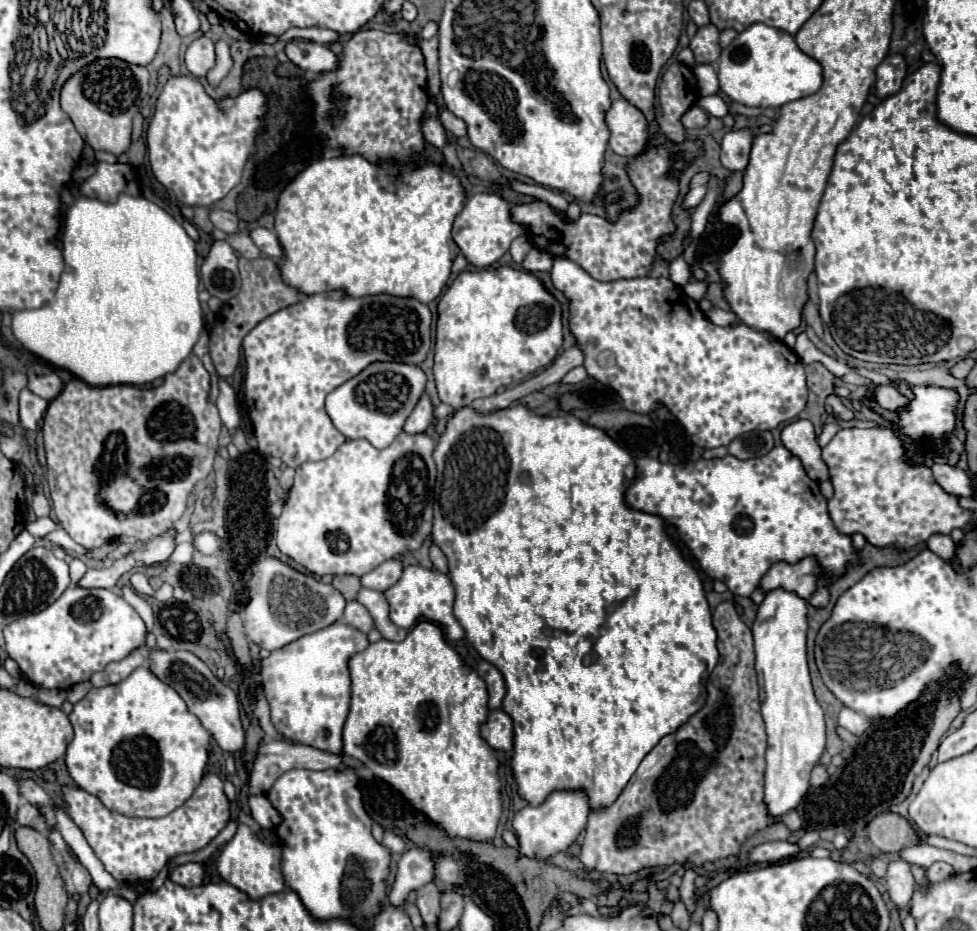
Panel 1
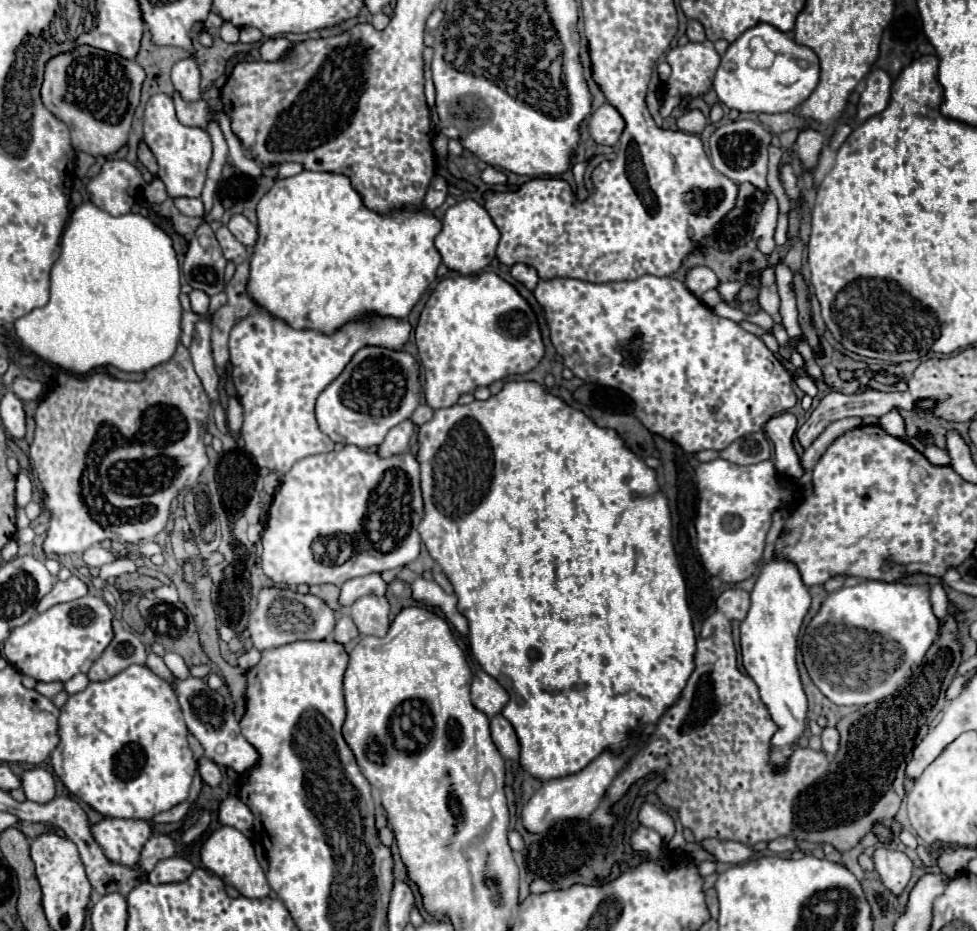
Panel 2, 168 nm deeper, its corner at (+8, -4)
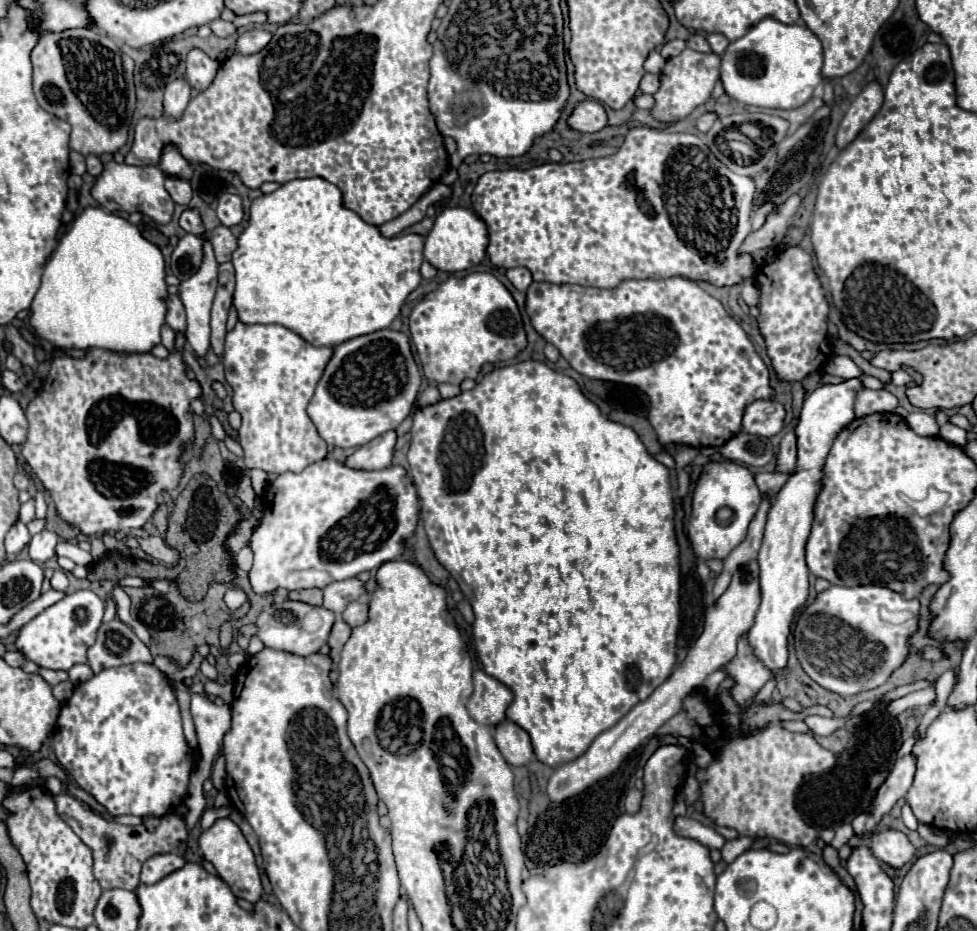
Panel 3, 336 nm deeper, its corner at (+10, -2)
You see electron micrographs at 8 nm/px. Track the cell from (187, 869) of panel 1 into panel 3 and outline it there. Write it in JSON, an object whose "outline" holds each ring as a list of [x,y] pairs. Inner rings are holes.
{"outline":[[[163,853],[163,855],[155,855],[149,861],[145,861],[143,871],[141,871],[141,883],[153,885],[159,879],[167,877],[169,873],[181,869],[185,865],[185,859],[179,853]]]}

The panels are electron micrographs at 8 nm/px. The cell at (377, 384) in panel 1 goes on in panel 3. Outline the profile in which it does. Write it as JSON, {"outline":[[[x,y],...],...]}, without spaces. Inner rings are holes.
{"outline":[[[381,329],[369,335],[349,339],[335,347],[325,367],[315,395],[307,407],[319,435],[335,447],[361,447],[399,423],[411,413],[419,393],[421,375],[411,355],[405,333]]]}

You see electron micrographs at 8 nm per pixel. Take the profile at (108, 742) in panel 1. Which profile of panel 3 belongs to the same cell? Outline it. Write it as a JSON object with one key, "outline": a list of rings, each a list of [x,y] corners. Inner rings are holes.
{"outline":[[[131,663],[103,669],[89,681],[77,685],[73,695],[61,707],[51,745],[59,765],[69,771],[77,785],[91,793],[113,817],[163,817],[173,811],[173,807],[181,805],[181,799],[187,795],[187,785],[193,771],[193,755],[183,735],[181,713],[173,687],[155,665]]]}

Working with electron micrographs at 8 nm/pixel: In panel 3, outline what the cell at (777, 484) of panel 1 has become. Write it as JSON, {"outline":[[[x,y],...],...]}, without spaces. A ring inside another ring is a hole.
{"outline":[[[709,461],[697,481],[689,518],[689,541],[701,559],[725,559],[745,537],[761,503],[755,475],[733,461]]]}

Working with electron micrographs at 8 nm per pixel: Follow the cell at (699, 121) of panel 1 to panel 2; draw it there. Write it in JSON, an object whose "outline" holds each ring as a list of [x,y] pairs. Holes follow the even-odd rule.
{"outline":[[[685,111],[679,119],[677,119],[677,127],[681,131],[687,131],[687,133],[701,133],[703,127],[707,125],[707,119],[703,117],[701,111]]]}

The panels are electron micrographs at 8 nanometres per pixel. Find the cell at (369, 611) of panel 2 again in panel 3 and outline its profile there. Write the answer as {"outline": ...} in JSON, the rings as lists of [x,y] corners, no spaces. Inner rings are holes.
{"outline":[[[353,601],[347,605],[347,609],[343,611],[341,617],[351,627],[359,627],[359,625],[367,623],[367,619],[369,619],[369,603],[367,601]]]}

